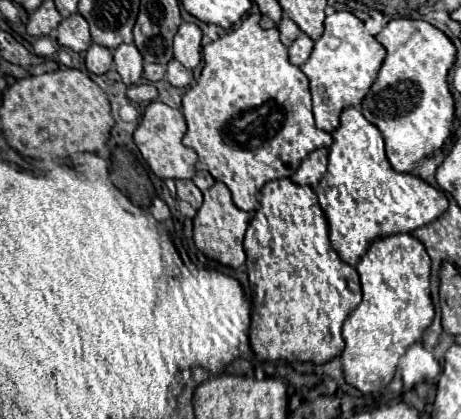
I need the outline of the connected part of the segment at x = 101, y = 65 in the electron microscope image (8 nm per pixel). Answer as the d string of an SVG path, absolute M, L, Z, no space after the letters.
M92 44L86 52L86 68L92 74L106 74L112 66L112 50L100 46L100 44Z

